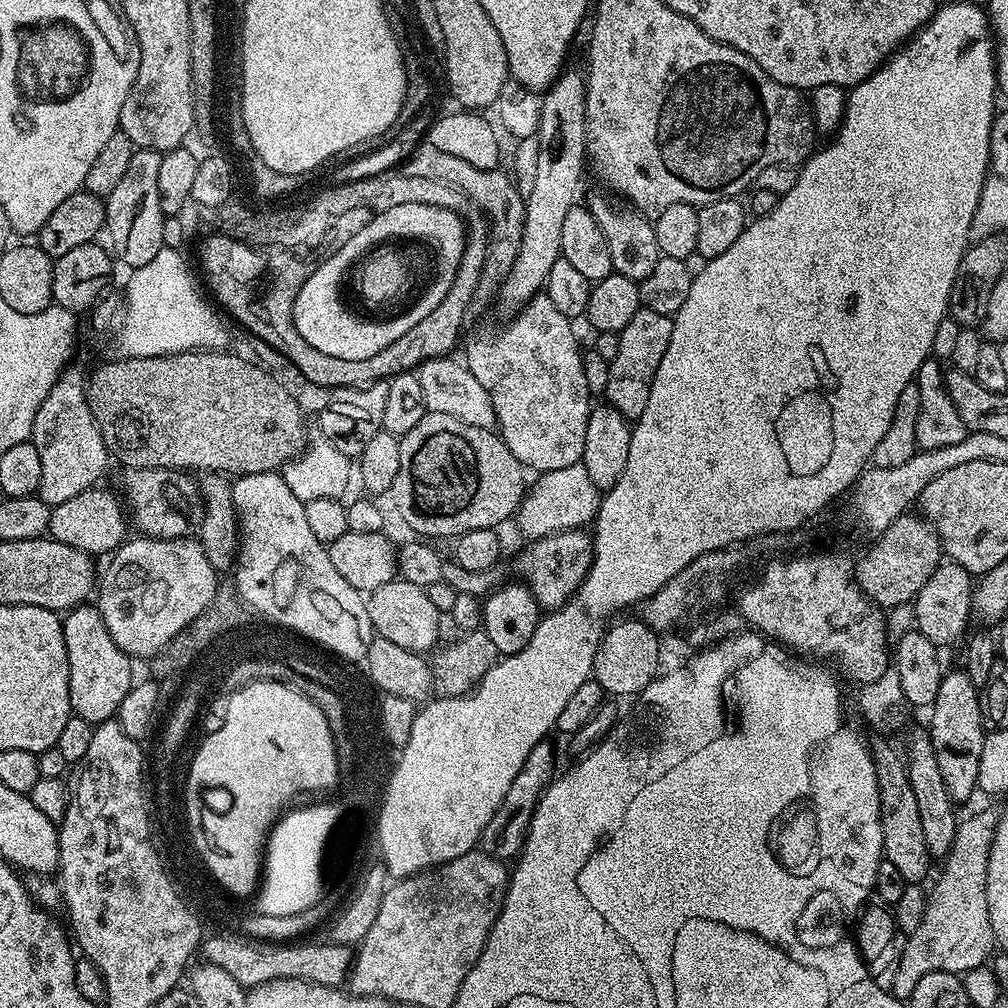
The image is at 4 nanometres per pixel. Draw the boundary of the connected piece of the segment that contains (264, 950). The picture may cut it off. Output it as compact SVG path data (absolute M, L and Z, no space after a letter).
M212 936L203 941L202 956L207 963L222 966L230 978L234 978L245 990L269 984L275 980L305 980L331 988L341 987L352 971L354 952L349 945L327 942L328 944L300 944L302 942L273 942L252 940L250 937Z

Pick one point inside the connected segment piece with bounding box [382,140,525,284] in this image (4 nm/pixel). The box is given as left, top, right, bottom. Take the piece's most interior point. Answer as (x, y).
(490, 196)

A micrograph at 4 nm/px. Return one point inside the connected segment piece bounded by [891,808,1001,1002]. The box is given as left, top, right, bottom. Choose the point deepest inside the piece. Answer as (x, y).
(955, 936)

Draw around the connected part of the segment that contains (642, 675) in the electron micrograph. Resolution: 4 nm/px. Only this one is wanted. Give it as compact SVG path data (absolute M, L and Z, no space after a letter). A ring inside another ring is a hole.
M617 619L611 625L613 628L609 627L603 638L600 639L600 645L596 651L594 666L592 667L592 676L600 683L602 690L609 697L632 696L631 698L636 698L639 697L641 690L651 680L656 679L661 671L662 640L657 629L644 623L643 619L619 620Z

